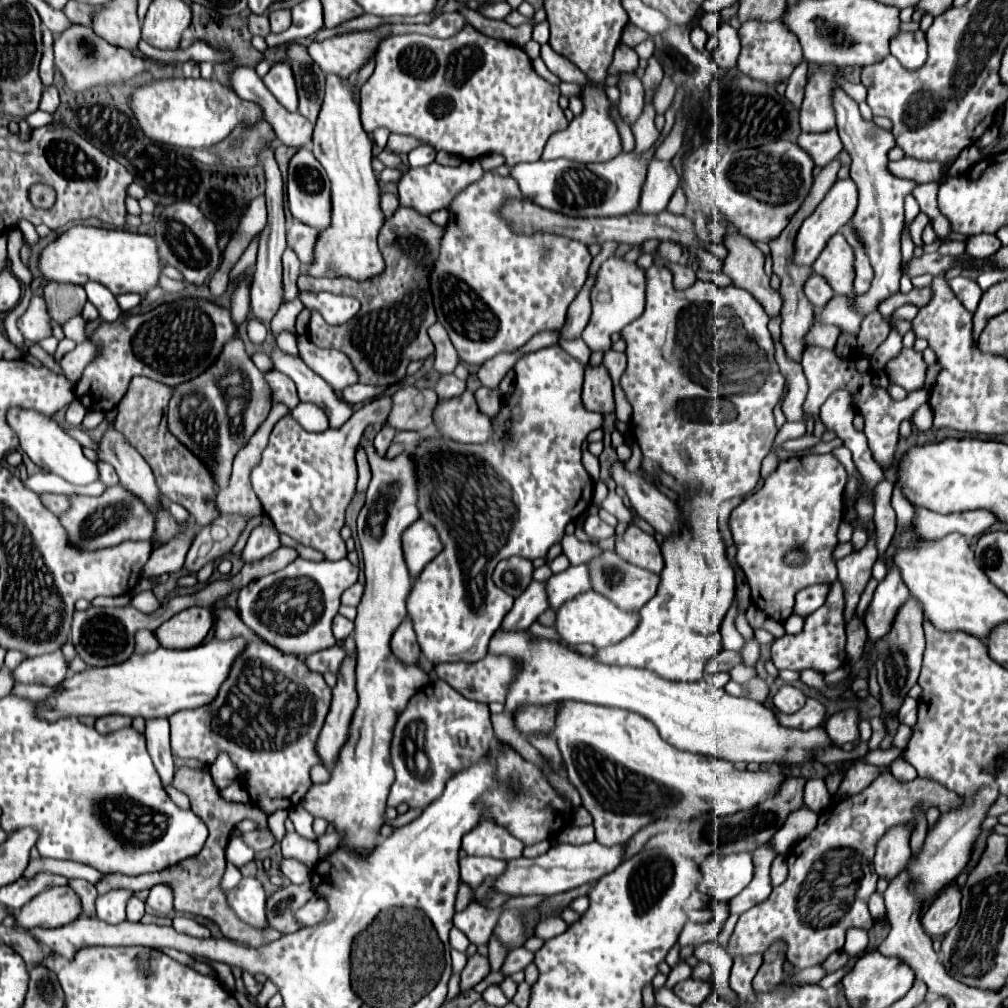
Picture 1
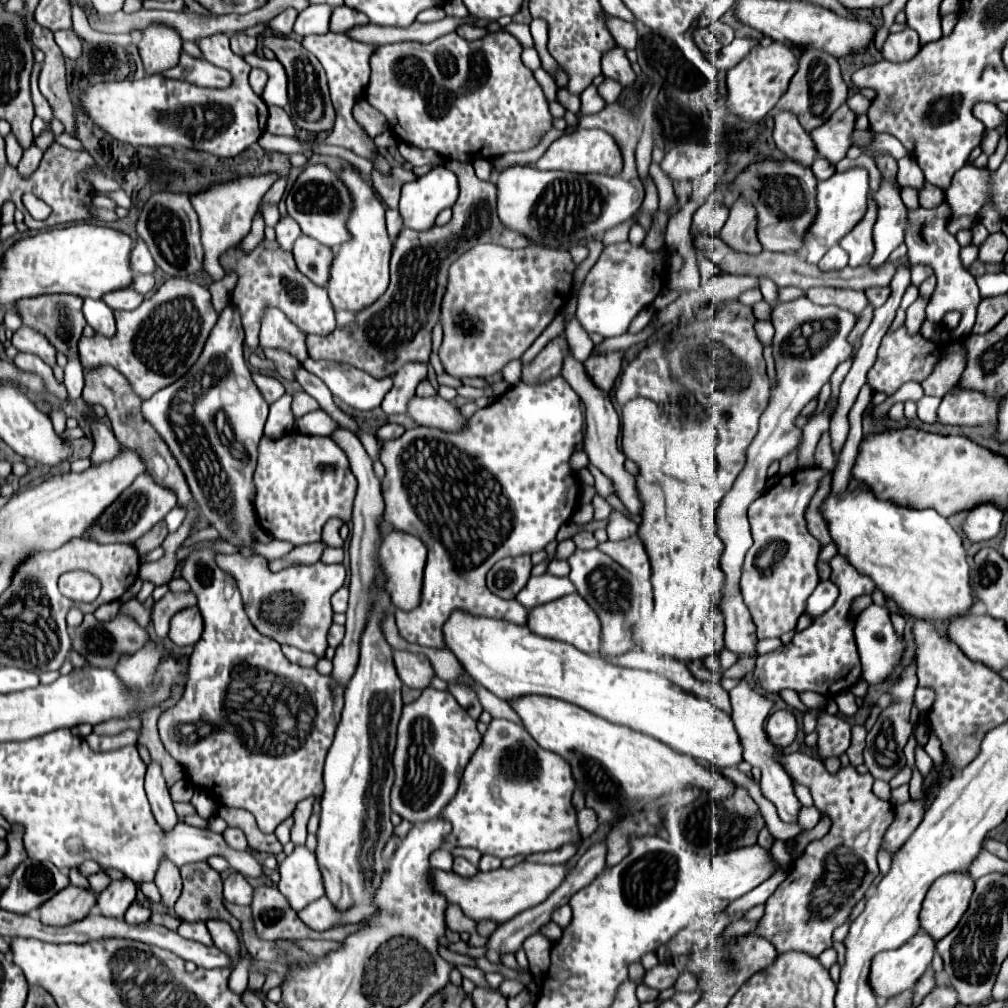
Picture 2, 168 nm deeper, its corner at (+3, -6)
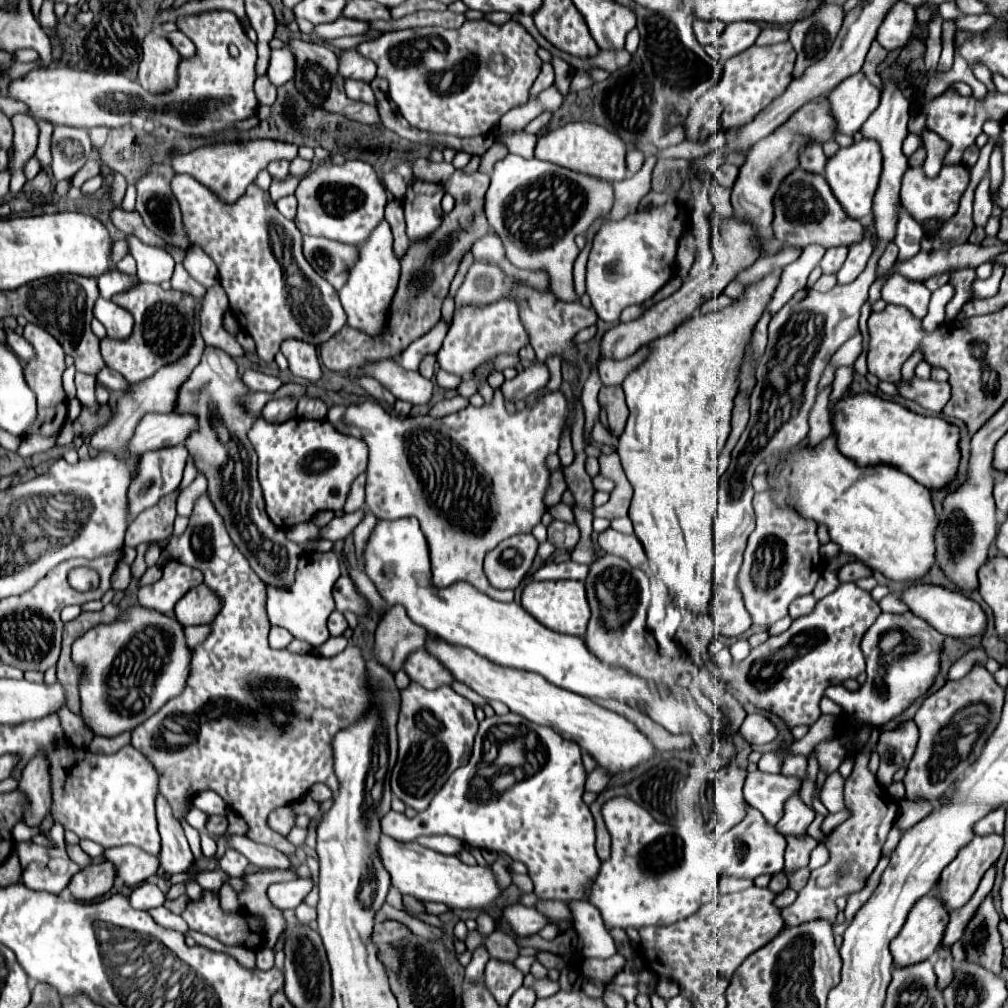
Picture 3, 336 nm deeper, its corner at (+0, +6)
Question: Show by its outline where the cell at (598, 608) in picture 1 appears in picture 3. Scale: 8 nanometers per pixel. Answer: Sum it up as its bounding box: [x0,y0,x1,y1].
[522,580,590,636]

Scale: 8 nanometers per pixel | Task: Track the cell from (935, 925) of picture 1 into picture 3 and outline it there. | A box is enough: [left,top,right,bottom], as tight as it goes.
[934,836,1004,912]

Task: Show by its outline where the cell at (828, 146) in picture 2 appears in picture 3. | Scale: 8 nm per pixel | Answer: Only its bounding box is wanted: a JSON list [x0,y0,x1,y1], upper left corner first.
[828,72,880,136]

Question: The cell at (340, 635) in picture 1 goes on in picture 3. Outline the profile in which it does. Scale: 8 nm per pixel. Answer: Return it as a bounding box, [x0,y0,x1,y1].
[328,612,348,636]

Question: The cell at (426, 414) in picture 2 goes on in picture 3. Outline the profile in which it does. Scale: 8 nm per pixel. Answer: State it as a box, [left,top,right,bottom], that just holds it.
[360,360,434,406]

